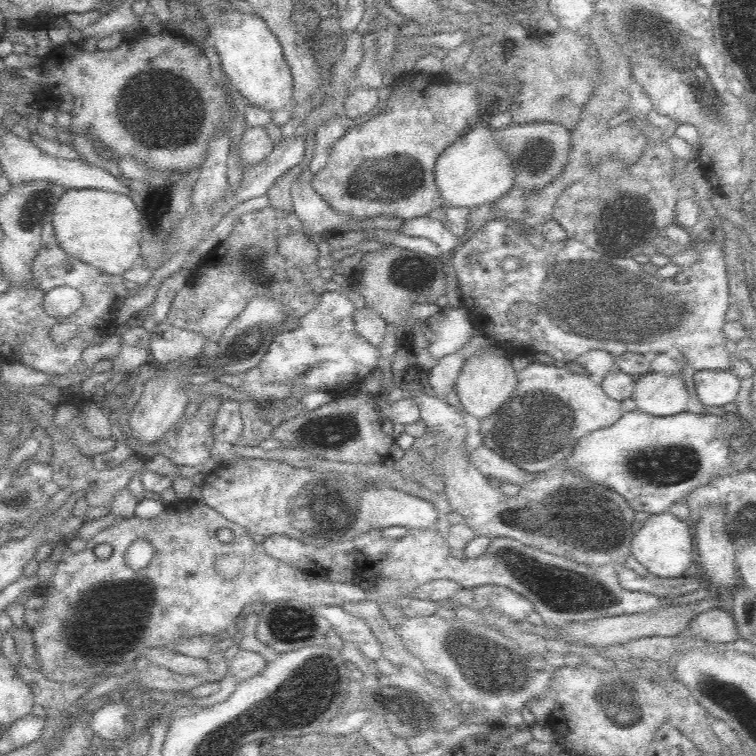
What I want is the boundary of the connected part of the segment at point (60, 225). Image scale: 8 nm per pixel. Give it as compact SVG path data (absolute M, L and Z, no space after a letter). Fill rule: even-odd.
M66 190L54 206L54 234L56 242L72 258L90 264L104 274L124 276L136 262L140 262L142 220L138 206L128 194L110 190Z

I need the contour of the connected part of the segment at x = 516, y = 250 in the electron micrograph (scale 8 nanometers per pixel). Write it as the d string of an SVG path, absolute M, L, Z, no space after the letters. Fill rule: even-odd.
M494 218L474 234L470 232L470 236L472 238L452 254L452 268L458 280L462 306L470 312L476 332L490 334L494 346L508 358L532 358L536 352L546 352L554 360L574 362L588 350L604 350L610 354L650 354L676 348L686 358L686 366L698 372L732 368L734 354L724 336L724 326L728 322L726 314L730 308L730 282L722 242L716 242L714 238L710 242L698 240L690 264L684 266L678 276L664 280L654 272L642 270L636 258L598 256L598 252L572 238L566 238L564 242L546 242L544 248L534 248L532 242L528 242L530 232L510 226L508 220ZM506 256L520 258L522 266L516 272L506 274L500 268L500 262ZM526 302L538 306L538 314L528 330L518 330L508 320L508 312L512 306Z

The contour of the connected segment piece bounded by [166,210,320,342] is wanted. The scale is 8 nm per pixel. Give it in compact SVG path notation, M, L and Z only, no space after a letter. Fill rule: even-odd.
M268 210L268 212L250 212L242 218L238 218L232 234L224 242L220 242L210 254L202 256L198 260L198 266L192 268L192 272L188 274L186 286L178 294L174 294L174 302L172 302L172 308L168 312L166 322L174 324L174 326L180 326L180 328L186 328L186 330L192 330L192 332L200 334L206 342L220 342L226 328L232 324L232 320L236 316L240 316L244 312L244 308L248 306L252 296L268 296L268 298L278 300L280 304L284 304L284 320L300 320L302 316L306 316L316 306L316 302L320 298L316 294L320 294L320 292L296 294L296 290L292 286L290 266L278 254L278 240L286 238L288 234L298 234L298 232L304 232L304 224L294 212L290 214L290 212L272 212L272 210Z

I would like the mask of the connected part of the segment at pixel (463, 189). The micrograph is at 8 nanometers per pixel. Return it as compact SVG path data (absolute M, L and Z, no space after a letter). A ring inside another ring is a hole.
M486 116L480 118L478 124L474 124L474 128L470 128L462 138L458 138L458 142L444 150L444 154L438 158L434 174L442 202L448 208L464 206L468 210L478 206L492 206L498 202L504 194L510 192L516 178L514 162L510 160L510 154L502 150L498 132L490 128Z

